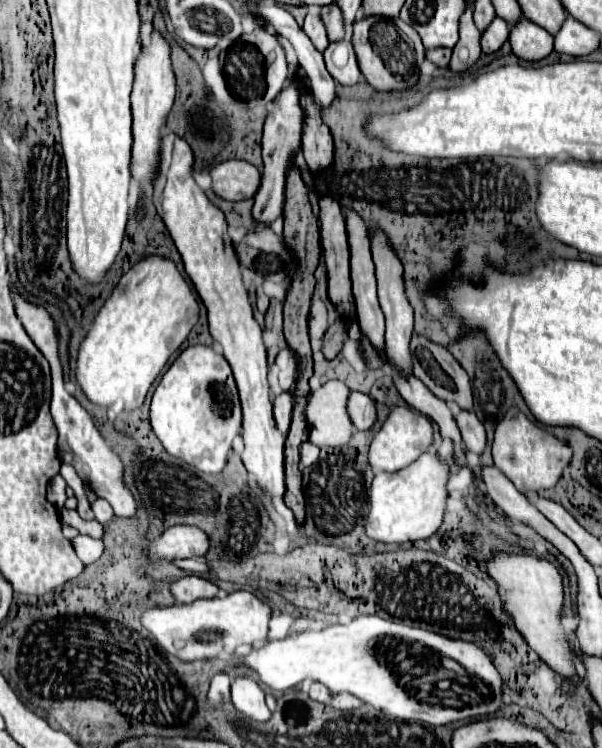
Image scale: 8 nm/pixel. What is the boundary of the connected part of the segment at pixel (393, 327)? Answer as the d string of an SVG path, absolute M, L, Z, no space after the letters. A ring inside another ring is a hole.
M374 229L374 233L370 235L372 241L372 257L374 257L374 265L376 265L376 281L378 281L378 301L380 307L386 315L386 353L388 359L402 369L404 373L412 373L410 369L410 337L412 337L412 325L414 325L414 311L412 305L408 303L408 297L404 293L404 269L402 263L398 259L398 255L394 253L392 245L390 245L390 237L386 233L382 233L380 229Z

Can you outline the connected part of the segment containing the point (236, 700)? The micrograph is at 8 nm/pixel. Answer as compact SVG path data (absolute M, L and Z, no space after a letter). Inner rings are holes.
M242 673L242 675L234 677L232 703L238 709L238 713L242 713L254 721L270 719L270 709L266 707L266 701L264 701L264 689L250 673Z

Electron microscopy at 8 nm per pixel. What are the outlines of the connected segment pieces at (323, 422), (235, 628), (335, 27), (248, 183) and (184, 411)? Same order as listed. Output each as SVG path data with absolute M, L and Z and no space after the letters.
M328 381L318 391L312 391L306 401L306 423L308 423L308 439L320 447L340 447L346 445L354 433L350 425L350 417L346 413L346 397L350 389L340 381Z
M196 575L174 581L170 589L178 603L190 603L190 605L172 605L164 609L154 607L144 613L142 625L158 639L158 643L168 653L180 657L182 661L230 657L240 645L254 645L266 641L272 607L254 593L240 589L224 597L216 597L220 593L220 587Z
M324 5L320 7L320 19L326 27L328 41L340 41L344 37L344 25L342 25L342 13L338 13L338 5Z
M224 161L212 169L212 189L226 201L252 199L260 187L262 173L248 161Z
M192 345L178 355L178 359L162 375L162 381L154 391L150 407L150 423L160 443L170 455L184 459L186 463L194 465L204 473L220 473L224 469L226 457L232 449L232 439L242 429L242 409L230 365L218 349L208 345Z

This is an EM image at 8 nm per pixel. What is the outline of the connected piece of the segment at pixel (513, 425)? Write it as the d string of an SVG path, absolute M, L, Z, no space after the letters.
M510 407L508 413L498 421L494 443L492 443L494 465L510 477L510 481L526 493L526 489L550 489L560 479L564 467L570 463L572 449L564 441L556 439L546 427L532 423L520 409Z

